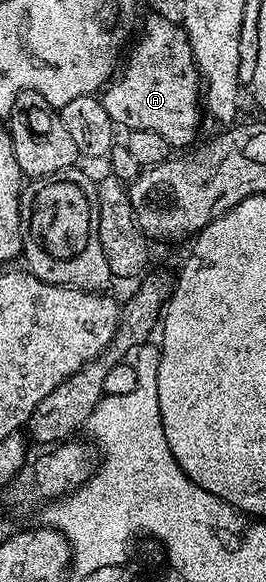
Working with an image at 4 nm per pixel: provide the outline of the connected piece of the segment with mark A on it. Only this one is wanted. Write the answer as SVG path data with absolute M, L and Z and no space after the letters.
M148 16L144 33L127 49L118 75L103 89L106 114L124 130L154 130L173 149L184 148L196 136L202 116L202 81L188 35L179 23L164 16Z

